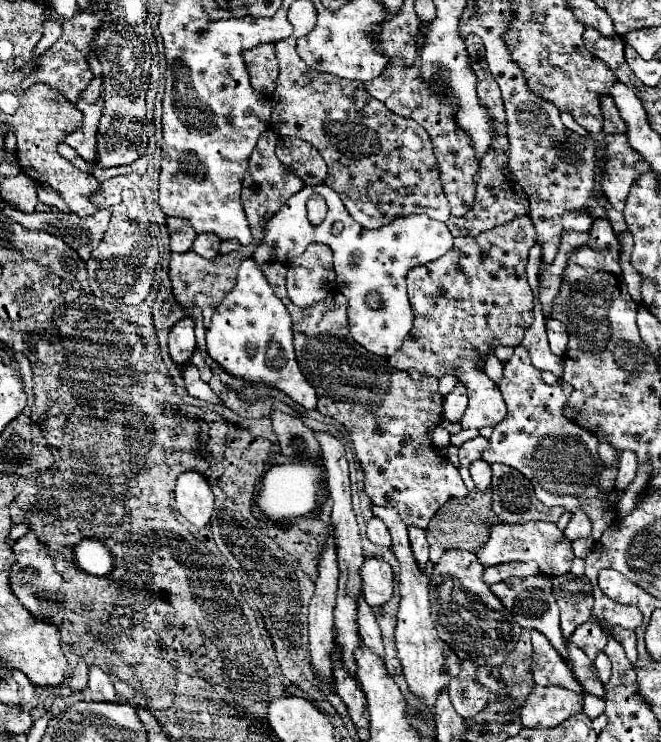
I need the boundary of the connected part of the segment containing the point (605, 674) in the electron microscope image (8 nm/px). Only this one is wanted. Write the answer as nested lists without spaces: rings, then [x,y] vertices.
[[[600,653],[596,659],[594,659],[594,665],[598,669],[598,677],[602,683],[606,683],[610,679],[610,659],[606,657],[606,653]]]

